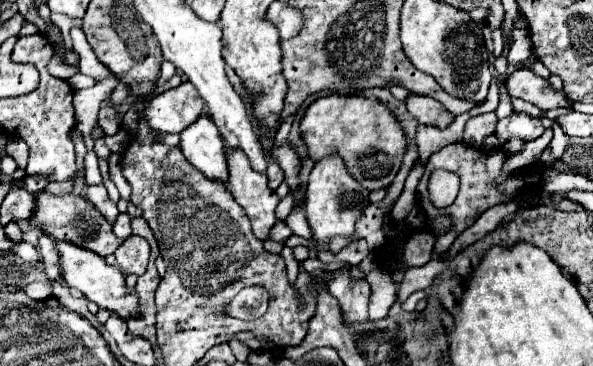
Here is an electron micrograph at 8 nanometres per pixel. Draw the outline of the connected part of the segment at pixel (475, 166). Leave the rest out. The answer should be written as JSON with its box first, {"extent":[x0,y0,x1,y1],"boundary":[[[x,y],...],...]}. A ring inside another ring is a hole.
{"extent":[416,144,510,232],"boundary":[[[450,144],[450,146],[444,146],[442,150],[434,152],[434,154],[428,158],[428,164],[426,164],[426,168],[424,168],[424,174],[422,174],[422,178],[420,178],[420,182],[418,182],[418,188],[416,188],[416,190],[418,190],[418,196],[420,196],[420,206],[422,206],[424,214],[426,214],[426,218],[432,220],[432,218],[438,216],[438,214],[448,214],[448,216],[454,220],[452,230],[462,232],[462,230],[466,230],[484,210],[488,210],[488,208],[500,204],[500,202],[510,200],[510,198],[504,198],[502,192],[498,190],[498,184],[504,182],[504,178],[506,178],[506,176],[500,174],[500,168],[502,168],[504,158],[506,158],[506,156],[504,156],[502,150],[496,150],[496,152],[490,152],[490,154],[488,154],[488,152],[482,150],[482,148],[466,148],[464,144]],[[440,168],[442,168],[442,170],[456,172],[456,174],[460,176],[460,192],[458,192],[454,204],[450,204],[448,208],[436,208],[436,206],[430,202],[430,198],[428,198],[428,188],[426,188],[426,186],[428,186],[428,178],[430,178],[430,174],[432,174],[434,170],[440,170]]]}

